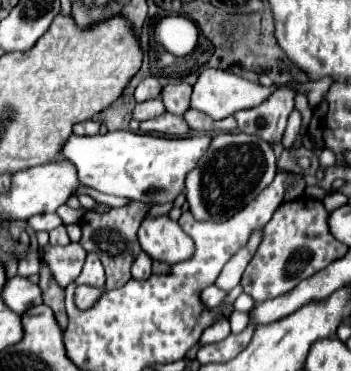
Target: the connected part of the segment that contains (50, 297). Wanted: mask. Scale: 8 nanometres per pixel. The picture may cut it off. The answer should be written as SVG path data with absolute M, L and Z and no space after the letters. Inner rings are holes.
M42 266L40 268L40 290L42 290L42 300L46 306L50 306L54 310L54 316L56 316L56 322L66 328L68 324L68 316L66 316L66 310L64 310L64 290L54 282L48 266Z

